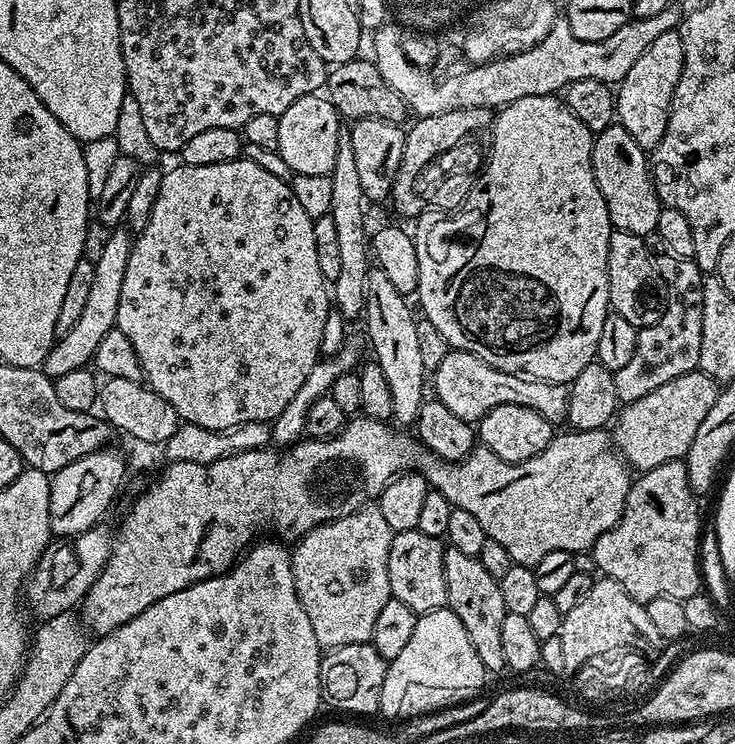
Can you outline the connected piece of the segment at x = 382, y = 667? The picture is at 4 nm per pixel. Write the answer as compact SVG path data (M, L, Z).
M371 642L367 644L347 644L341 648L331 649L320 658L320 690L323 699L332 708L337 708L337 713L353 712L353 717L368 718L376 716L380 711L382 698L382 682L386 678L389 661Z

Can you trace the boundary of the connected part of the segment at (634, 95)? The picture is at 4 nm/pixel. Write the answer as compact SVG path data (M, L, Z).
M679 31L667 32L651 46L646 46L638 62L630 66L626 78L622 78L615 89L616 120L640 148L651 150L662 142L662 134L666 134L666 122L670 118L674 86L678 86L678 78L682 78L683 65L684 47Z

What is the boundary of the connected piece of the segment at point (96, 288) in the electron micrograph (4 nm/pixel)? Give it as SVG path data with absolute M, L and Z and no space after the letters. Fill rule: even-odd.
M124 226L111 229L107 236L108 241L101 246L100 253L94 256L94 283L81 317L78 318L78 322L74 322L70 334L59 337L46 354L42 371L48 376L55 378L62 374L70 374L70 370L89 367L98 350L98 342L102 342L102 338L106 338L106 334L110 334L110 330L116 327L118 298L122 298L122 278L126 274L126 262L132 253L134 236Z

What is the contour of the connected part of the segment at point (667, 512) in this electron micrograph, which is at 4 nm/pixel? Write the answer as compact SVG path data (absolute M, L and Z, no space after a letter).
M683 460L662 462L662 466L654 466L648 472L639 473L633 479L632 489L628 492L626 506L622 510L622 518L590 549L596 572L601 577L618 582L630 598L647 602L654 598L674 598L685 600L701 591L702 579L700 570L700 508L696 505L697 493L692 491L690 478L686 474Z

